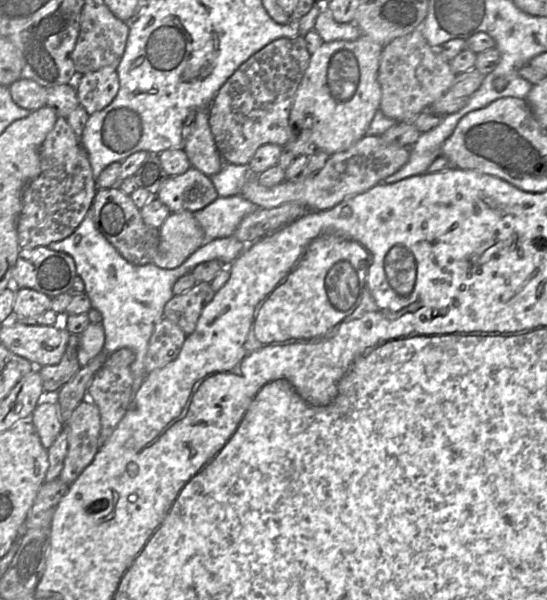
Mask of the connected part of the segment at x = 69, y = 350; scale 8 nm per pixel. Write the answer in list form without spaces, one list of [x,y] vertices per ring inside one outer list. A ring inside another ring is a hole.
[[[70,334],[61,361],[56,365],[37,367],[41,375],[45,398],[55,396],[58,390],[80,370],[78,362],[79,336]]]

